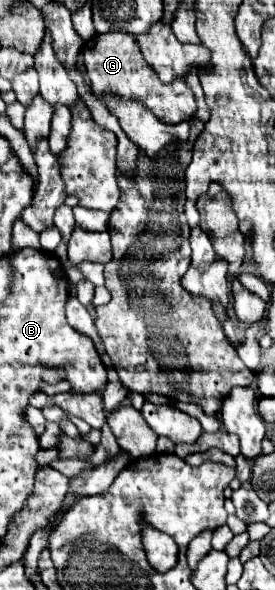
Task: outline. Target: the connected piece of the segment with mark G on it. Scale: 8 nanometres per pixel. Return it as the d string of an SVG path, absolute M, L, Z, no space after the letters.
M94 34L94 38L90 38L90 42L84 44L84 66L90 78L90 86L98 98L100 92L104 92L104 88L114 90L122 98L140 98L166 124L180 124L196 112L196 102L186 82L174 80L170 84L162 84L160 78L154 74L154 68L150 68L150 64L142 58L142 52L138 50L130 34Z

